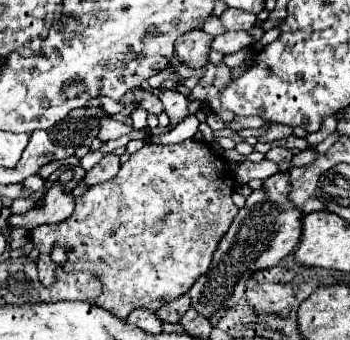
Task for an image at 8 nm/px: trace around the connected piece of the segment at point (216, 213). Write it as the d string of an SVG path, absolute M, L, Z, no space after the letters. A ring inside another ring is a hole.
M187 139L177 145L155 145L147 141L121 165L121 171L109 183L93 185L85 195L77 197L75 211L69 219L31 231L33 245L39 249L39 281L45 287L51 287L55 281L57 263L51 259L51 251L59 245L67 255L67 261L59 265L63 271L89 271L103 283L103 295L93 301L97 307L103 307L119 319L127 319L139 307L155 311L163 303L185 295L195 279L207 273L219 239L239 211L231 199L233 191L233 169L223 157L213 153L209 143Z

